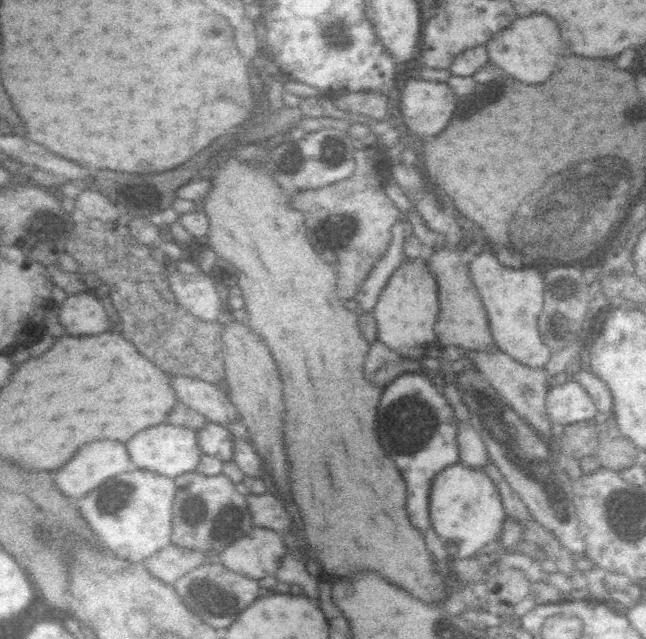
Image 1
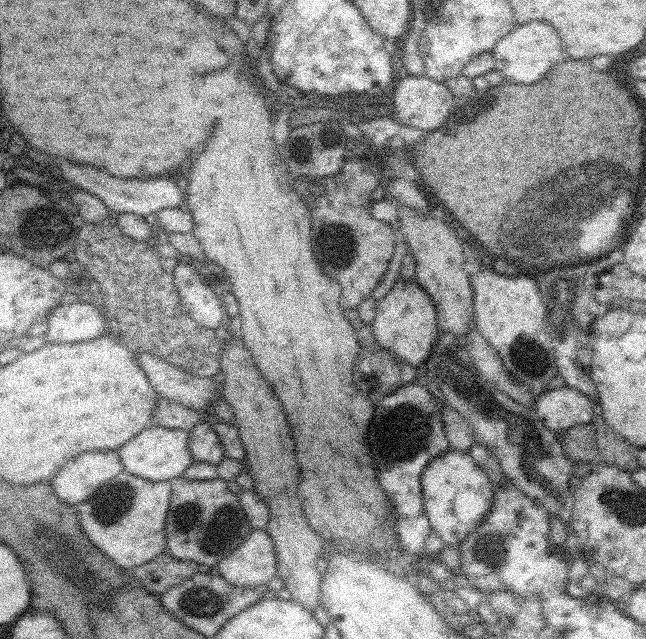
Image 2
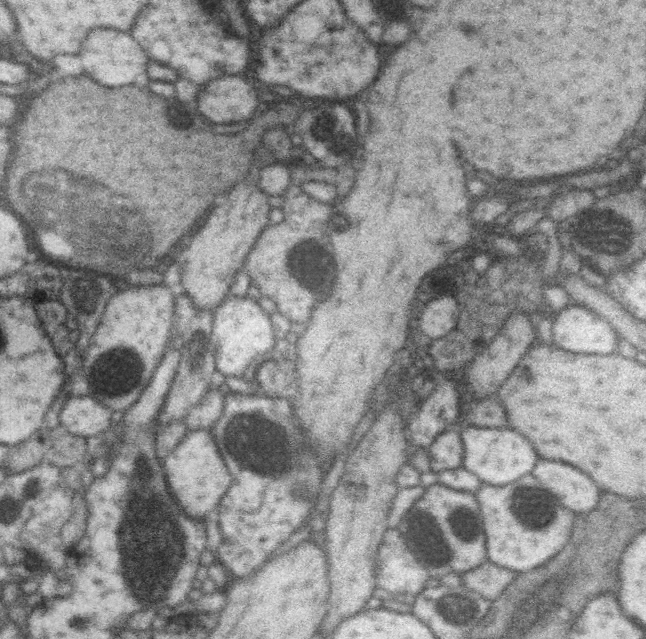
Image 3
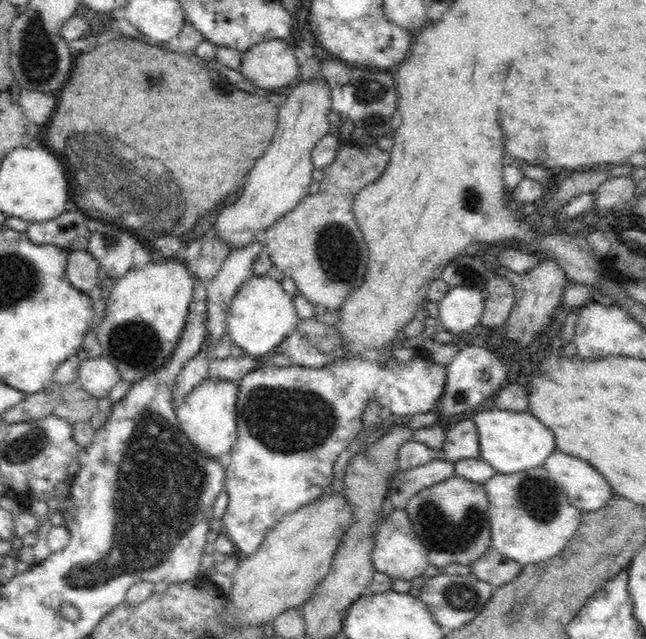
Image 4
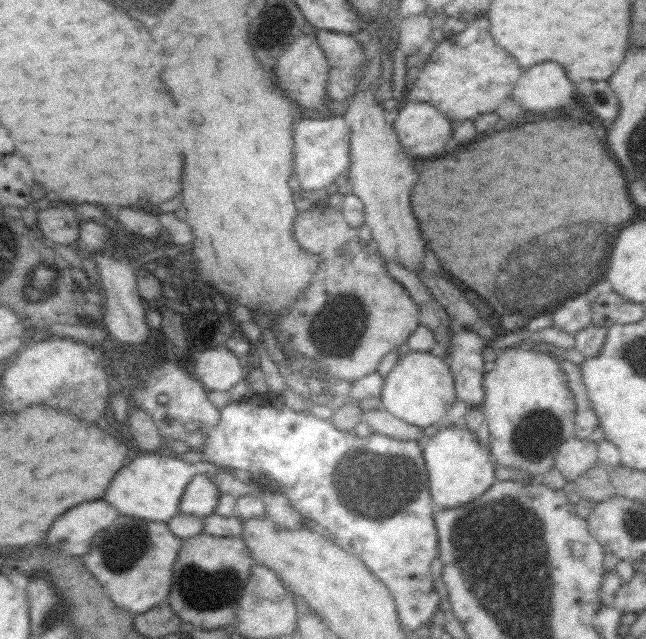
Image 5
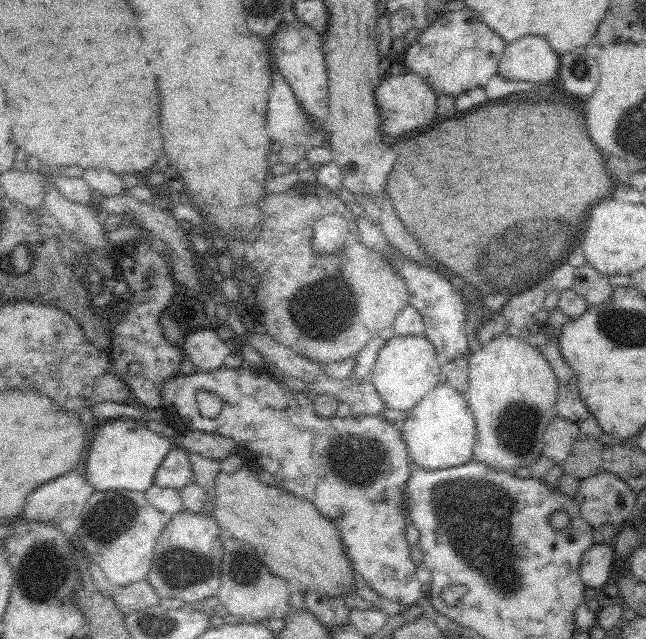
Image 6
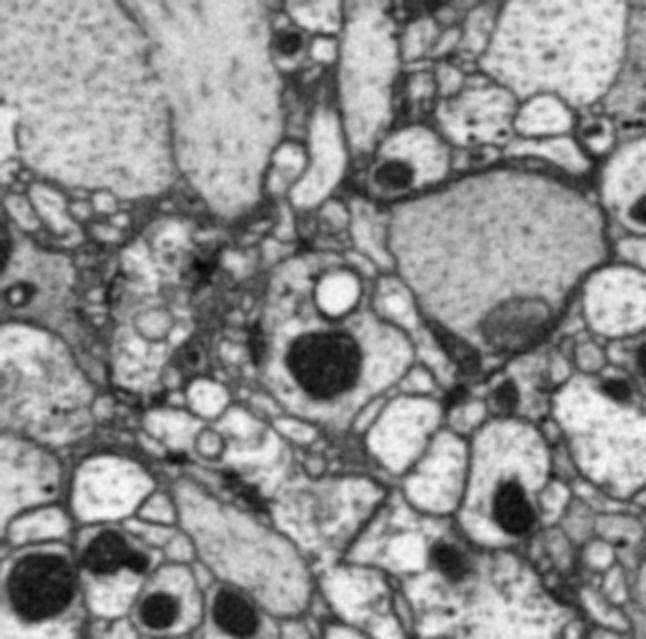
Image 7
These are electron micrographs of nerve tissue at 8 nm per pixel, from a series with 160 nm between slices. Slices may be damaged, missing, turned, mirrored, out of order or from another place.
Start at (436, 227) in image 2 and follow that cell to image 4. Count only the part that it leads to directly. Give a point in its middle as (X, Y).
(280, 181)

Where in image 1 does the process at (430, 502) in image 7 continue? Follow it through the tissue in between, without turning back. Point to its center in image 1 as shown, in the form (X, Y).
(466, 512)

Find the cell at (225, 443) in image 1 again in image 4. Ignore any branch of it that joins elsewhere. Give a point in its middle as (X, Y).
(461, 443)

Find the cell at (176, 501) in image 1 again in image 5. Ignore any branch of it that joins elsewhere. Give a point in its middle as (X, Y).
(210, 576)

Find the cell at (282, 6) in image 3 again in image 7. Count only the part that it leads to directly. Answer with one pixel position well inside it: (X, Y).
(310, 1)

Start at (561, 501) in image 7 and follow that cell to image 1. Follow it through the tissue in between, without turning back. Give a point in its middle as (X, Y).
(567, 403)

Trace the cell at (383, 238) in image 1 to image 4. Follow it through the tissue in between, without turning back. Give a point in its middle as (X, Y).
(317, 244)

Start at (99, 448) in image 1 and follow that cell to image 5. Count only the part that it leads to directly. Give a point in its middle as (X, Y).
(74, 533)

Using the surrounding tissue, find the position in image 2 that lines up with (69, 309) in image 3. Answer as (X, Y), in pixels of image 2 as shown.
(576, 309)

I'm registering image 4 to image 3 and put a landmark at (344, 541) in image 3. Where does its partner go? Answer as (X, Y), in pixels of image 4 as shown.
(347, 514)

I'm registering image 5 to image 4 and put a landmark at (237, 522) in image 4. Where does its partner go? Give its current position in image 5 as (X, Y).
(426, 587)

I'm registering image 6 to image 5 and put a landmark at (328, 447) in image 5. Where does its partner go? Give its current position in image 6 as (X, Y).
(313, 417)

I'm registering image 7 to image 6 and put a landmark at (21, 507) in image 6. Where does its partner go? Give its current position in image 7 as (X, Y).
(13, 531)

